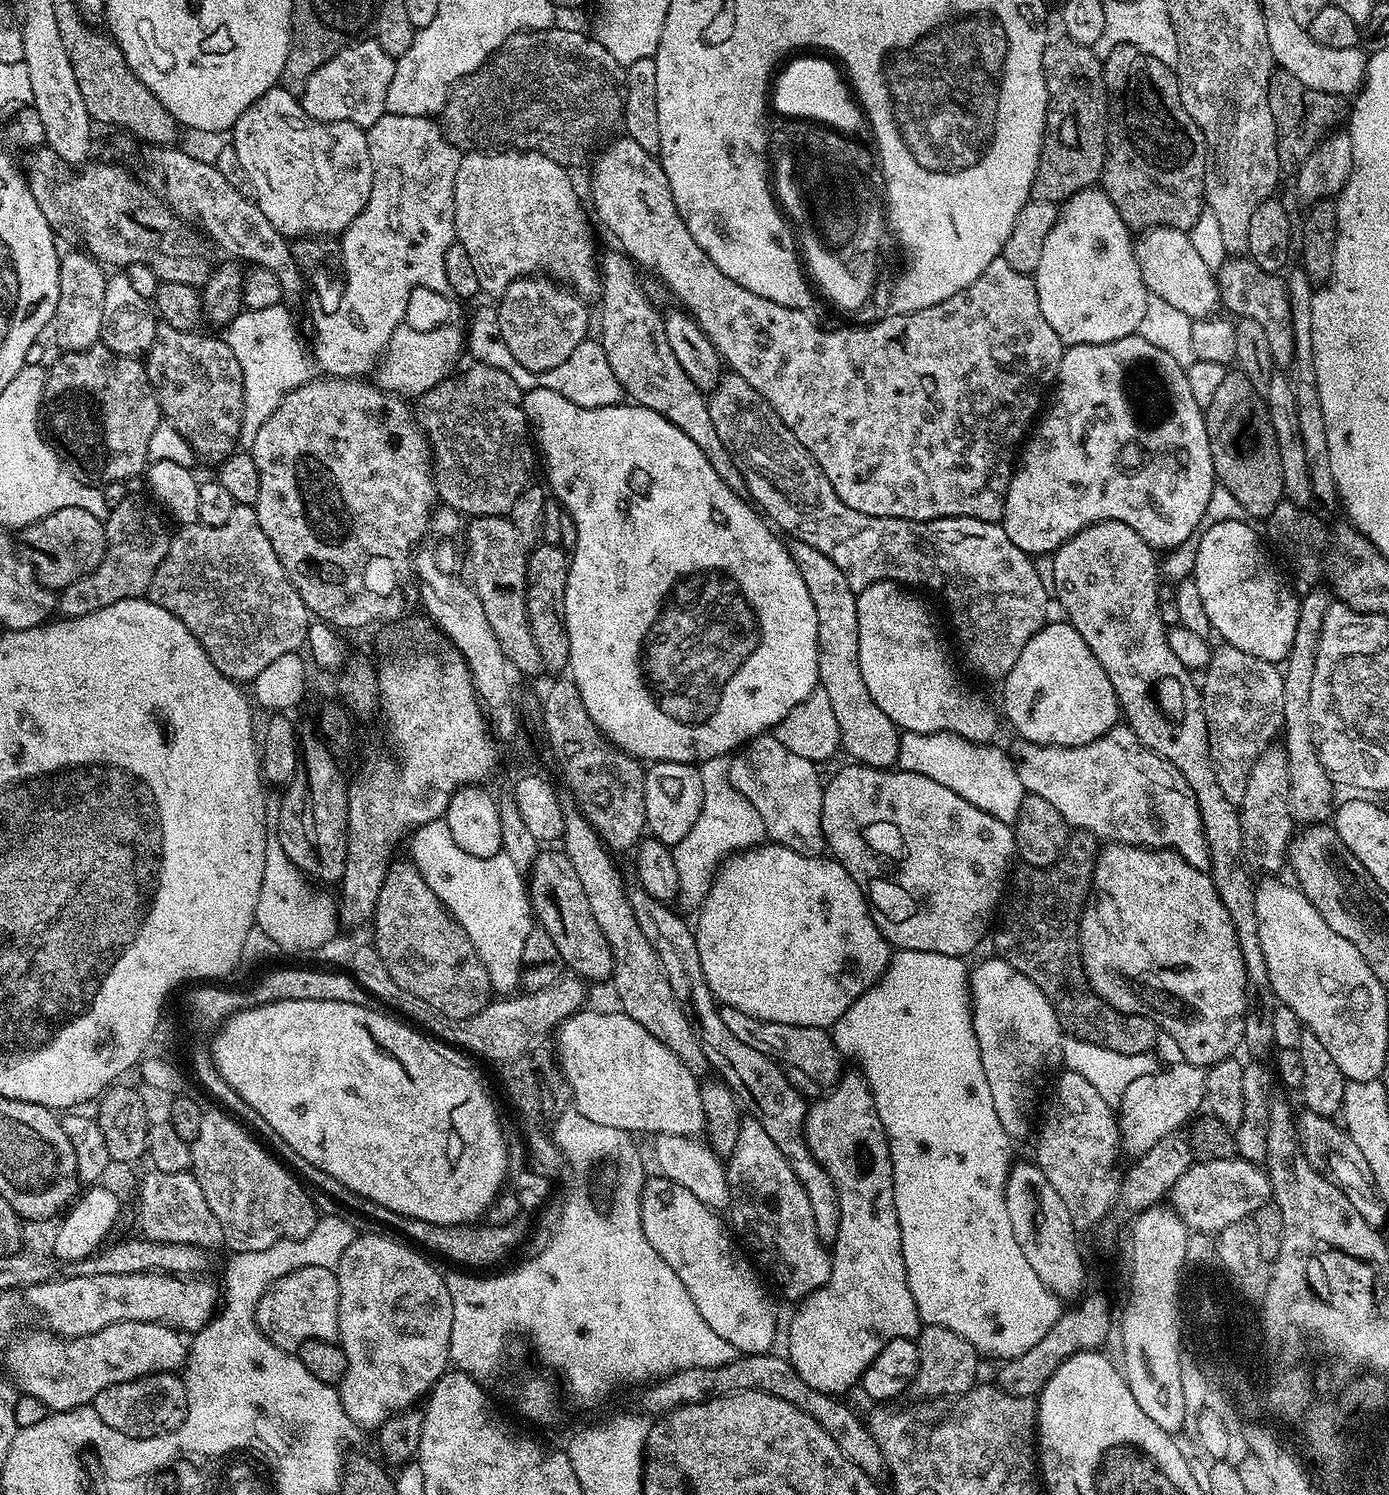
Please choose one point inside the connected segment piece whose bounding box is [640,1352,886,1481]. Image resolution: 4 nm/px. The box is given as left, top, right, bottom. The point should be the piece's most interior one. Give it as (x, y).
(768, 1373)

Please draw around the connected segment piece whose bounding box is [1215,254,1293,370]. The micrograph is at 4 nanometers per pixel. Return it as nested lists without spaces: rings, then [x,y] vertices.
[[[1240,254],[1231,255],[1224,260],[1215,277],[1221,305],[1225,309],[1228,308],[1233,313],[1230,313],[1233,317],[1244,317],[1259,323],[1270,345],[1273,365],[1280,370],[1291,369],[1293,367],[1293,320],[1287,303],[1288,287],[1285,279],[1279,273],[1262,270],[1253,260]]]

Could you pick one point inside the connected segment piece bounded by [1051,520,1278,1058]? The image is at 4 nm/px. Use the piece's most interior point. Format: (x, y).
(1107, 579)

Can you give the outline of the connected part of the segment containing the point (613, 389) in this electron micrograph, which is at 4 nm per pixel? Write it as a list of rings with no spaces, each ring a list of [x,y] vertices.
[[[492,306],[480,308],[473,314],[472,322],[468,328],[466,327],[466,352],[468,356],[472,355],[471,359],[475,363],[494,366],[508,374],[523,393],[535,388],[554,390],[562,394],[562,398],[570,398],[570,402],[583,408],[601,408],[619,404],[625,399],[624,388],[618,382],[618,378],[614,378],[614,370],[610,370],[606,350],[599,339],[589,338],[581,342],[571,352],[570,358],[566,358],[566,362],[561,362],[559,366],[554,366],[554,370],[531,372],[526,370],[526,366],[522,366],[522,362],[514,358],[514,354],[510,354],[506,342],[502,342],[502,334],[498,330],[498,314],[496,308]]]

